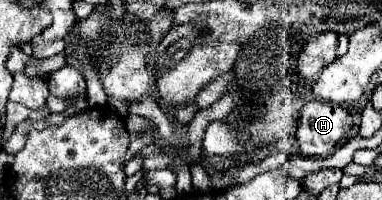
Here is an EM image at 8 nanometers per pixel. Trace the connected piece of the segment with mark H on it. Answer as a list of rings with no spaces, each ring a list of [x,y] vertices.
[[[312,100],[302,108],[296,142],[306,158],[330,154],[352,130],[352,114],[328,102]]]

